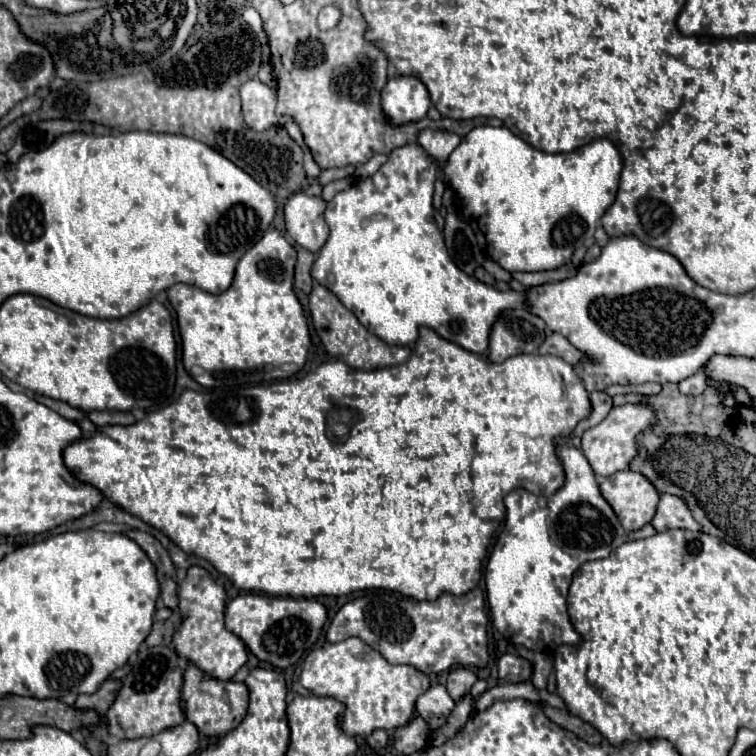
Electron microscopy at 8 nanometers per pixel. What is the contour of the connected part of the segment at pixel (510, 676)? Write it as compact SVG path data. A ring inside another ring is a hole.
M505 653L499 659L499 679L505 683L521 683L531 677L531 663L519 655Z

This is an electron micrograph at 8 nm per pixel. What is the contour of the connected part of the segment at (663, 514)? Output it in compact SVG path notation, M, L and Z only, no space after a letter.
M661 495L651 525L655 527L655 531L667 531L667 529L697 531L699 529L687 505L675 495Z

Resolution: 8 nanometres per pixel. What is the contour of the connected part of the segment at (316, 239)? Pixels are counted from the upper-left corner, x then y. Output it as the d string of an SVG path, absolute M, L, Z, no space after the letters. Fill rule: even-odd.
M295 193L285 203L287 235L313 255L319 253L329 235L329 227L323 217L325 207L327 203L321 197L309 197L305 193Z

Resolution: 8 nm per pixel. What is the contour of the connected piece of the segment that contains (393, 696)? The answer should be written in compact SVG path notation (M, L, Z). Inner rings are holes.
M359 637L341 643L325 643L313 649L293 673L293 691L307 697L333 697L345 705L341 729L347 735L367 737L375 729L397 729L407 725L415 711L415 699L429 687L427 675L411 665L391 665L383 655Z

